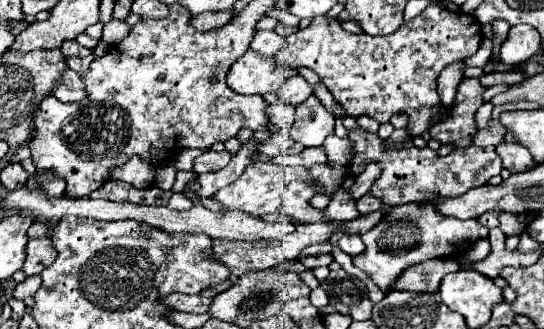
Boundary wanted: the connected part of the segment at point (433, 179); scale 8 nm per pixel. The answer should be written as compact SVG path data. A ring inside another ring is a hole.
M361 128L349 132L349 140L355 144L355 156L351 162L351 172L359 172L359 166L363 162L379 162L383 172L373 182L373 188L369 194L381 198L383 204L395 206L405 202L427 202L441 196L461 196L471 188L483 186L489 182L489 178L497 176L501 172L501 158L495 152L495 146L487 148L457 148L447 156L439 156L431 148L415 148L411 142L407 142L401 150L383 152L383 140L375 134L369 134Z

